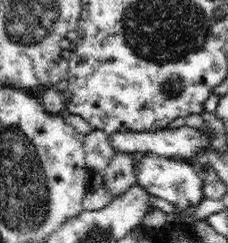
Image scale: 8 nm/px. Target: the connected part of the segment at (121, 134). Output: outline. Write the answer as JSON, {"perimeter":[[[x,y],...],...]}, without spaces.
{"perimeter":[[[183,125],[179,128],[150,130],[150,132],[119,131],[108,135],[116,152],[148,153],[181,160],[196,156],[200,150],[210,148],[212,137],[196,128]]]}

